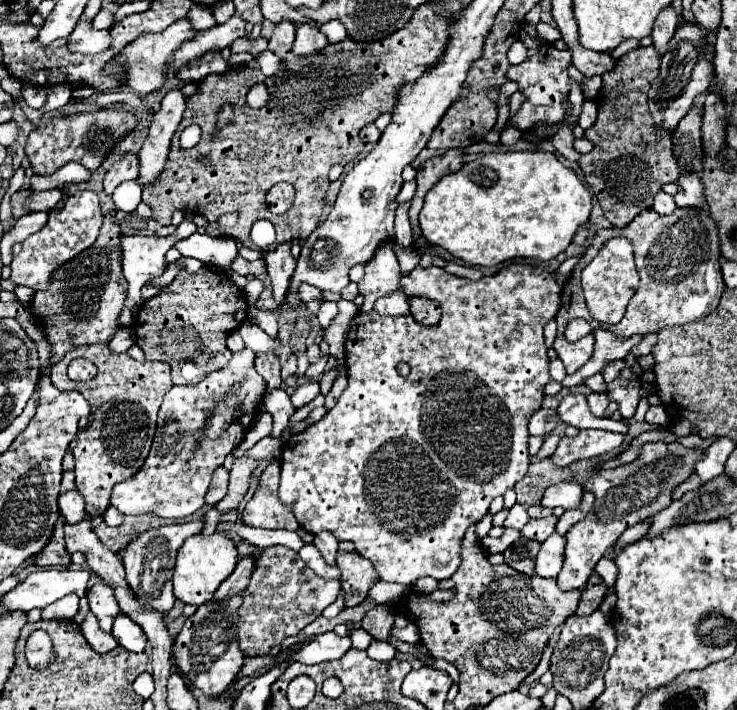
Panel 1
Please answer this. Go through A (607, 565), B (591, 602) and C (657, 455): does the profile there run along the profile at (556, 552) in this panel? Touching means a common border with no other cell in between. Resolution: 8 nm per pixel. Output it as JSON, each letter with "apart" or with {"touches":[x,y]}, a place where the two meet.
{"A":"apart","B":"apart","C":{"touches":[563,557]}}

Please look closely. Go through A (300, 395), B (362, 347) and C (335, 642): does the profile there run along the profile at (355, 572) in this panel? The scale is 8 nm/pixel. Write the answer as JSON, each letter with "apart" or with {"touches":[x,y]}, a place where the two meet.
{"A":"apart","B":{"touches":[369,562]},"C":"apart"}

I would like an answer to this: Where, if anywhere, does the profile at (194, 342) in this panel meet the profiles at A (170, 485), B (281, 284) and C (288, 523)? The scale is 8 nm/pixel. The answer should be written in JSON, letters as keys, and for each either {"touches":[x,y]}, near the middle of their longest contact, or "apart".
{"A":{"touches":[206,374]},"B":"apart","C":"apart"}

